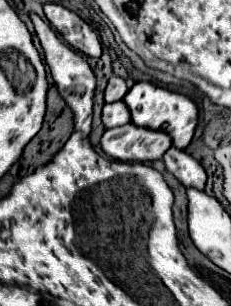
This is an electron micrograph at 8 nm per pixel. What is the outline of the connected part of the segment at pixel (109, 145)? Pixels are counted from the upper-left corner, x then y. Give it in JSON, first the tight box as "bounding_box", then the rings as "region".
{"bounding_box":[102,124,172,162],"region":[[[134,124],[110,128],[102,134],[102,150],[122,162],[154,162],[172,146],[172,138],[162,130]]]}

